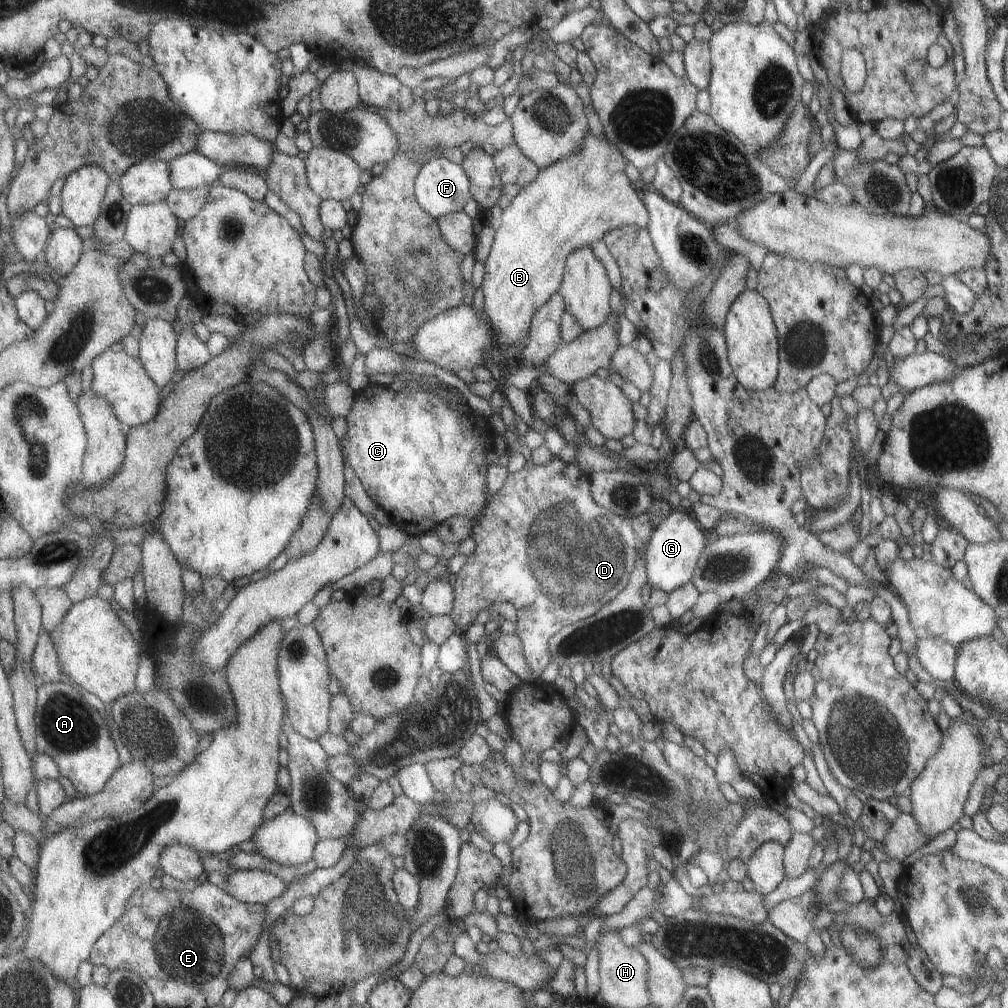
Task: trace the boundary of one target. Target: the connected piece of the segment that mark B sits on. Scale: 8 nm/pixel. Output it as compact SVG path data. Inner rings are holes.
M589 132L585 138L583 138L581 147L579 151L576 151L576 154L570 155L569 157L563 158L561 161L543 168L534 181L521 188L515 196L510 197L509 204L507 204L507 207L502 210L501 216L499 216L497 221L498 225L494 227L492 244L483 262L485 274L483 274L483 280L481 280L481 285L479 286L479 290L481 290L481 294L483 295L483 310L481 313L484 318L487 318L487 322L494 328L495 332L497 332L499 347L507 349L508 347L517 347L518 345L524 344L529 334L531 318L534 317L534 314L539 308L558 290L564 272L565 260L569 254L573 253L573 250L589 247L590 244L599 241L603 237L603 234L606 234L609 230L615 229L620 225L634 225L639 229L644 229L646 227L648 216L642 201L638 198L638 188L635 184L629 182L623 172L626 163L623 156L614 147L611 147L610 143L604 140L603 135L602 137L594 137Z

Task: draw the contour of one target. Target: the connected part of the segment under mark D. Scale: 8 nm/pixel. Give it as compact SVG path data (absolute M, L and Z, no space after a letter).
M553 455L551 460L549 460L547 464L543 464L543 466L535 466L530 460L526 461L521 470L508 474L505 481L500 485L499 490L491 496L490 502L487 502L486 509L482 510L482 513L475 521L476 523L471 535L473 540L475 540L475 551L467 556L466 564L456 574L457 580L454 588L457 599L454 610L450 613L450 616L456 623L459 631L464 631L471 624L476 623L475 616L483 612L483 610L487 610L494 601L510 602L515 608L515 611L517 611L516 630L514 634L519 638L525 663L535 677L539 677L545 669L545 666L551 661L551 656L548 652L549 638L553 634L556 634L561 627L592 616L599 608L602 608L621 592L626 586L628 577L634 568L634 561L639 555L642 556L642 551L645 549L646 543L654 529L650 524L650 518L656 513L662 513L664 517L669 514L669 510L666 509L666 504L661 499L657 499L653 502L648 512L637 517L621 517L612 514L609 510L595 505L595 502L593 502L589 494L588 485L589 480L587 473L580 471L575 464L562 462L557 455Z

